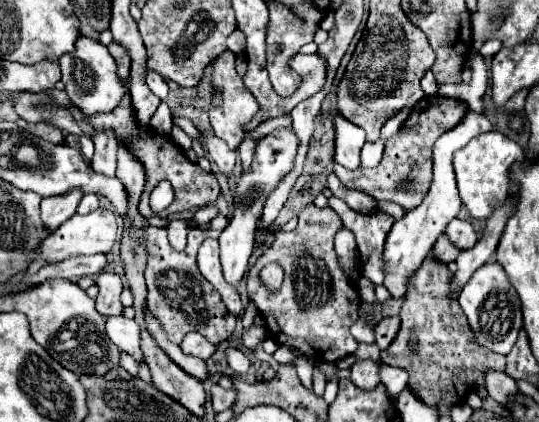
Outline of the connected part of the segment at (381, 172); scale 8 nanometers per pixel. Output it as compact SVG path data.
M427 96L413 108L403 128L393 138L387 140L387 148L377 168L367 170L359 166L357 170L347 170L333 162L333 172L347 188L365 192L377 200L397 202L405 210L411 210L423 202L431 186L431 146L433 142L439 138L439 134L443 134L443 130L449 130L451 126L455 126L455 122L463 118L465 110L467 110L465 102L441 98L441 96Z

